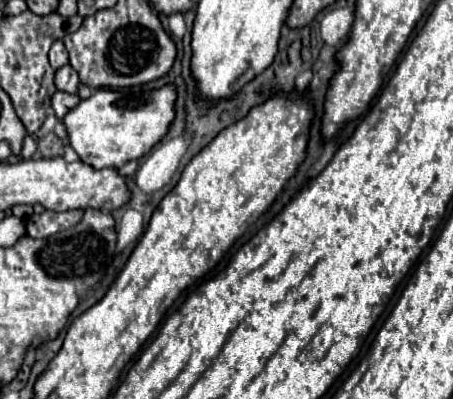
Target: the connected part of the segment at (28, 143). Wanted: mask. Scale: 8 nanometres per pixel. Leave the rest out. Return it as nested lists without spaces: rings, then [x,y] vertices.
[[[25,135],[25,139],[23,139],[23,149],[21,149],[21,155],[23,155],[23,159],[37,157],[37,141],[35,141],[31,135]]]

